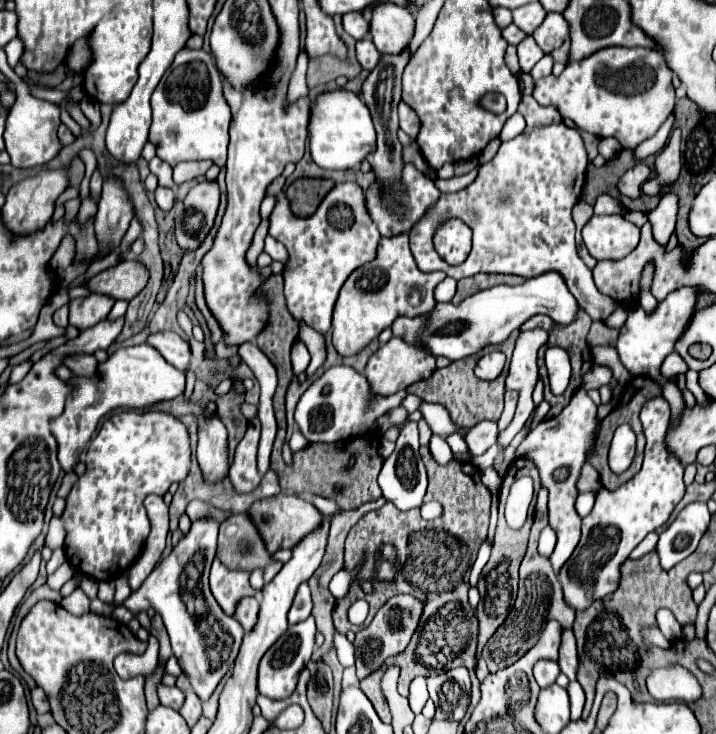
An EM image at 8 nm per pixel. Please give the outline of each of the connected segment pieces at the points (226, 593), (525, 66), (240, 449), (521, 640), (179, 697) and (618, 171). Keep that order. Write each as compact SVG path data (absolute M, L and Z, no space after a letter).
M218 559L212 563L210 591L218 601L218 605L224 609L224 613L228 613L230 617L234 617L236 605L242 597L248 597L248 595L258 597L256 589L262 589L262 569L256 569L256 575L250 577L250 583L248 583L248 577L250 577L248 571L240 571L240 569L230 571Z
M528 35L524 41L520 41L520 45L516 47L518 49L518 59L520 59L520 67L524 73L528 73L542 57L542 49L536 45L536 41Z
M254 417L248 421L248 429L236 447L230 465L230 479L234 483L234 489L240 493L250 493L260 483L260 473L256 469L258 439L260 439L260 421Z
M542 487L538 491L538 503L536 503L536 513L534 513L534 525L530 531L530 543L528 543L528 551L526 557L520 565L520 589L518 589L518 597L514 607L510 609L506 621L496 629L494 637L488 639L488 643L482 649L482 659L488 663L490 673L500 671L512 663L516 663L528 649L532 649L532 645L538 641L542 627L547 620L556 620L564 629L570 629L573 626L575 612L564 601L562 595L562 585L556 577L556 573L552 571L552 565L548 559L542 559L542 555L536 551L538 545L538 535L540 531L546 527L548 523L548 491Z
M158 685L158 697L160 697L160 703L170 707L170 709L180 709L182 703L184 703L184 693L176 687L164 687L164 685Z
M624 149L612 163L596 169L592 165L588 165L588 173L586 173L586 183L584 183L584 193L582 199L590 205L594 205L596 197L606 193L616 197L618 193L618 181L622 177L624 171L628 171L634 165L634 153L630 149Z

